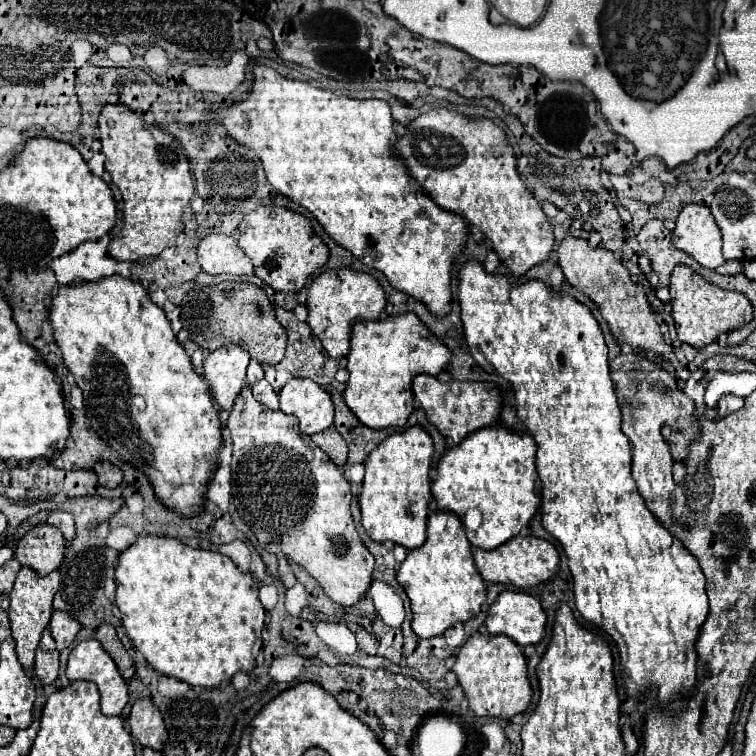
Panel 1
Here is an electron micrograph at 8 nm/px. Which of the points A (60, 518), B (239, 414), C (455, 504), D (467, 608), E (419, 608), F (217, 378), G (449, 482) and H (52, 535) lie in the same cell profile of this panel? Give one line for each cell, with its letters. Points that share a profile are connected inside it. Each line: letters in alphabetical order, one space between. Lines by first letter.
A
B
C G
D E
F
H

